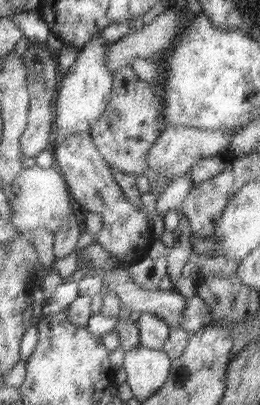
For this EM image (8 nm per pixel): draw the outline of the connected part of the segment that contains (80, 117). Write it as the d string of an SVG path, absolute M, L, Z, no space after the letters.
M99 35L96 36L79 50L75 62L66 72L56 98L57 141L70 137L72 133L91 132L94 123L107 110L115 83L115 73L108 69L108 59L106 59L106 52L109 51L110 46L112 45L106 40L102 40Z

